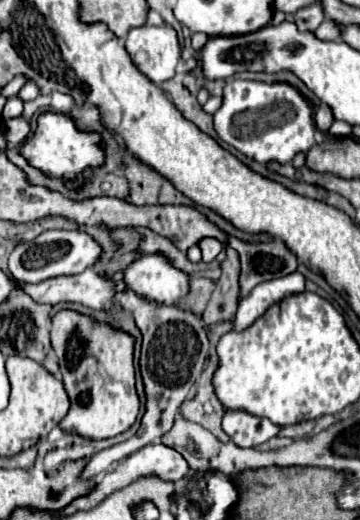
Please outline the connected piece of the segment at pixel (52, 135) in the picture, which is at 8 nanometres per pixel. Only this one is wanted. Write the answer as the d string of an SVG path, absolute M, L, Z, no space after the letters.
M46 113L38 119L38 129L36 133L30 137L30 141L26 141L20 149L20 153L38 169L42 169L44 173L52 175L52 177L62 177L66 173L74 173L78 175L78 179L68 181L68 187L76 187L78 183L82 183L82 171L84 169L92 169L104 163L104 153L98 147L100 137L96 133L84 133L78 131L74 127L74 121L66 115L58 115L58 113Z

